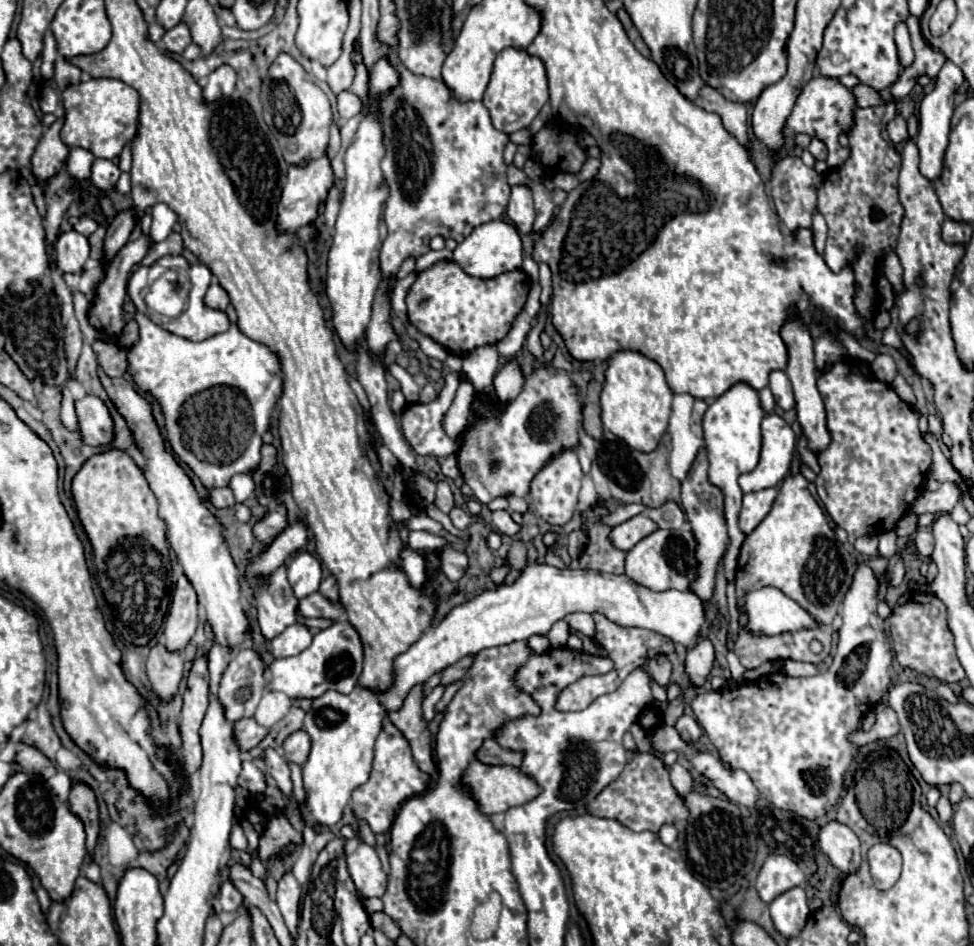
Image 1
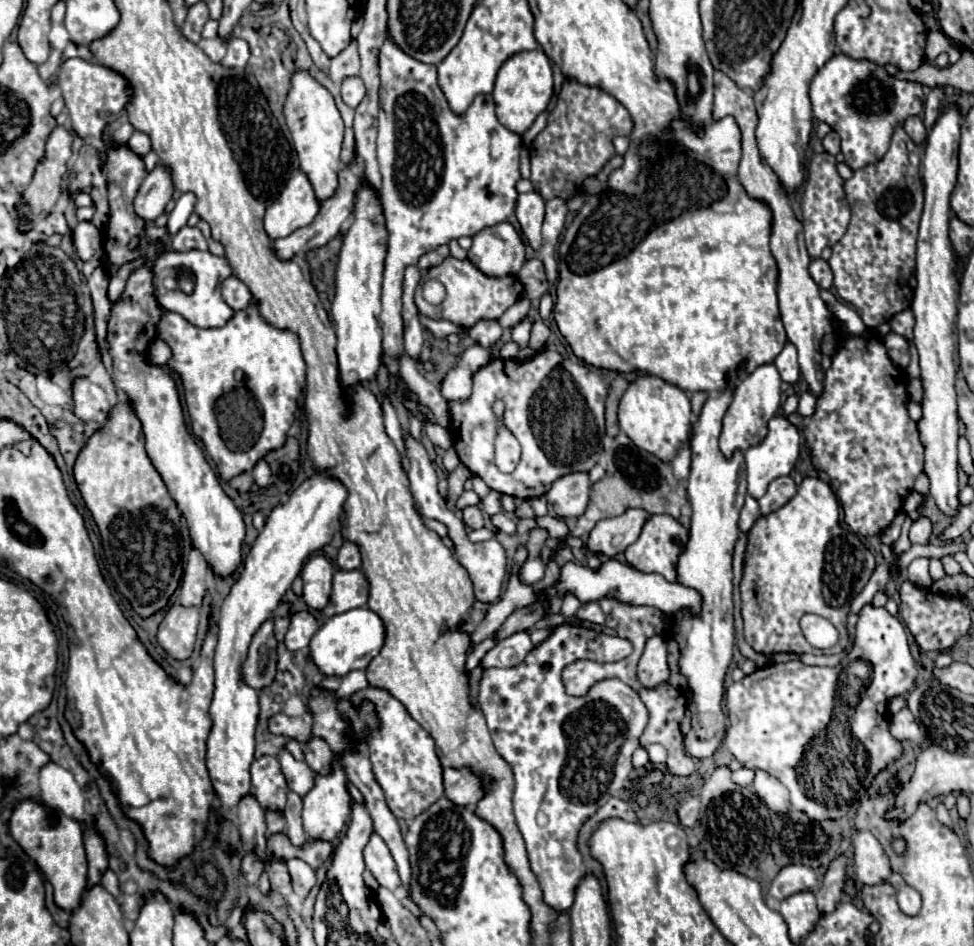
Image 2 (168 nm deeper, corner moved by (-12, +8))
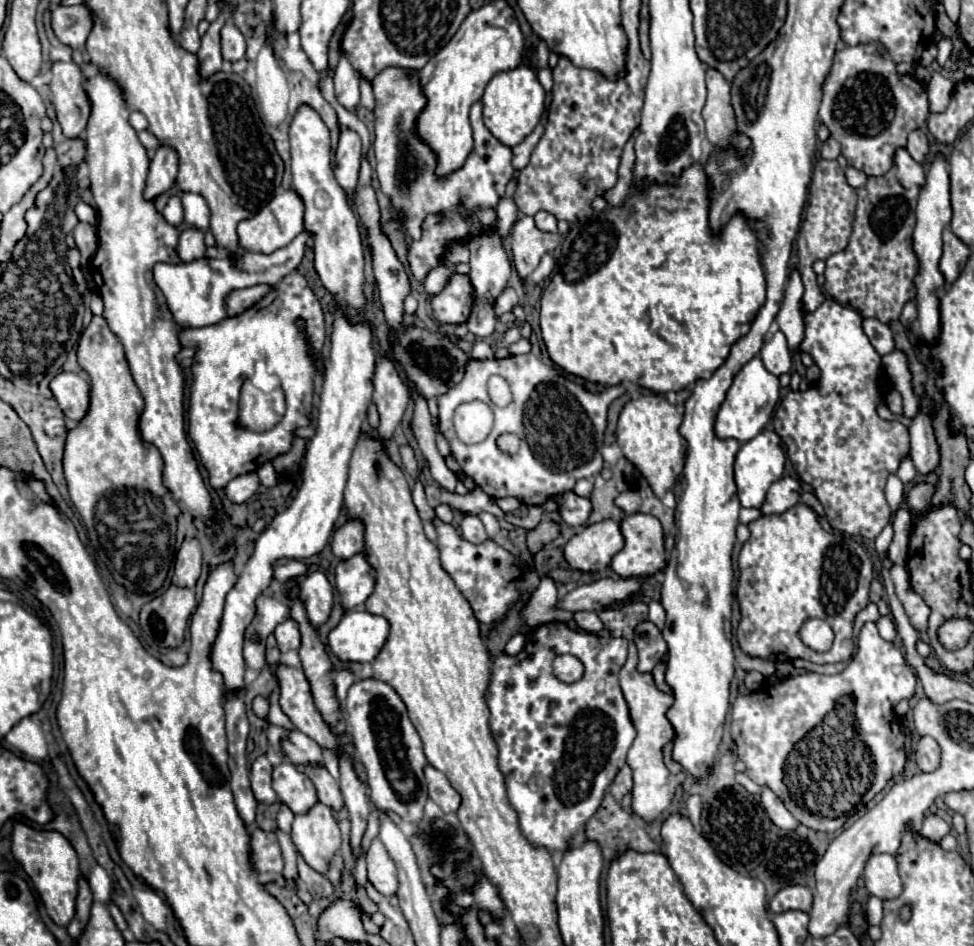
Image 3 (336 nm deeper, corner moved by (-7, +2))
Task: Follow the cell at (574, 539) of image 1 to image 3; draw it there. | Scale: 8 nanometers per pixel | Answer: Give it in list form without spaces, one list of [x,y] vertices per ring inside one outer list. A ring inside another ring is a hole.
[[[545,576],[539,586],[522,607],[520,614],[533,632],[542,624],[550,622],[567,623],[573,618],[573,613],[558,609],[558,591],[553,580]]]

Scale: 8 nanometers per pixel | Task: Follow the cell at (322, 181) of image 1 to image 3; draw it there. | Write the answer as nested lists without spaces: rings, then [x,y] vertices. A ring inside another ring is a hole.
[[[288,189],[276,195],[256,217],[242,221],[238,225],[238,239],[240,239],[240,247],[244,247],[246,251],[272,253],[288,245],[302,229],[304,229],[304,201],[302,197],[298,197],[294,189]]]

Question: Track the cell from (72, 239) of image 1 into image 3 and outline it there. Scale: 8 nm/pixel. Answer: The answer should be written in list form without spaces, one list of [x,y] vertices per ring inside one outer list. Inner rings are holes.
[[[78,223],[72,231],[74,235],[74,241],[76,241],[76,247],[82,255],[80,263],[86,265],[90,261],[90,257],[94,255],[96,247],[98,247],[98,237],[96,237],[96,225],[90,225],[90,223]]]

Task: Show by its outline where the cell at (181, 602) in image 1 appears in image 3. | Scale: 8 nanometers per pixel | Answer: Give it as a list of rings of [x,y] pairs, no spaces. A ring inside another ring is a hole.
[[[198,539],[182,543],[175,555],[174,585],[194,589],[202,569],[202,549]]]

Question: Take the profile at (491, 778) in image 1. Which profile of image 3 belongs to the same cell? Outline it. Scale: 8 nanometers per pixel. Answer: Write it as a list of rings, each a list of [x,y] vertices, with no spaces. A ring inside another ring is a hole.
[[[426,765],[424,773],[426,773],[426,781],[428,781],[428,793],[432,793],[432,801],[436,805],[440,805],[440,809],[444,813],[454,813],[462,801],[458,797],[458,791],[450,785],[446,775],[442,771],[434,769],[432,765]]]

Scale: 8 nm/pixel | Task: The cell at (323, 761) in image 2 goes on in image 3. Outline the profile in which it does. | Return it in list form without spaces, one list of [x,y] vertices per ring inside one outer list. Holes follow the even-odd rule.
[[[304,765],[304,773],[312,779],[316,791],[318,791],[318,799],[332,807],[334,811],[340,811],[344,807],[344,801],[342,801],[342,793],[340,793],[340,787],[338,783],[330,777],[330,773],[326,771],[326,767],[322,765]]]

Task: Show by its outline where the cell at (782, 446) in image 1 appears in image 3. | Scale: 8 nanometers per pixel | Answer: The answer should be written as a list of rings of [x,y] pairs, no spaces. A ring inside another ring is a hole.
[[[764,429],[752,441],[748,441],[740,447],[740,451],[736,455],[736,465],[734,465],[734,477],[736,477],[738,499],[740,499],[742,507],[760,507],[764,503],[768,487],[782,477],[784,463],[786,463],[786,453],[782,447],[782,439],[778,437],[776,431]]]

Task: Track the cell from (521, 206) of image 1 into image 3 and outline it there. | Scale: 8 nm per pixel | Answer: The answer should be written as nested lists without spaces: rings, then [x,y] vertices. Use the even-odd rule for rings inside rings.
[[[528,215],[520,217],[514,223],[510,237],[512,237],[512,259],[520,279],[530,275],[540,263],[540,259],[546,253],[554,253],[558,245],[558,237],[554,237],[552,233],[540,231],[534,225],[534,217],[528,217]]]

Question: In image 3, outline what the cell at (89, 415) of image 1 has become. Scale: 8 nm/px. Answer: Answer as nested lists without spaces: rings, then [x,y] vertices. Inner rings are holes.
[[[62,371],[50,383],[54,399],[68,419],[82,421],[90,407],[90,385],[78,373]]]

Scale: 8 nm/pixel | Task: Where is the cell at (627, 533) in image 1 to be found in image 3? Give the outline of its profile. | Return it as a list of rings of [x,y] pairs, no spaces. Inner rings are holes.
[[[606,519],[580,529],[564,547],[564,557],[572,569],[600,571],[624,547],[620,521]]]

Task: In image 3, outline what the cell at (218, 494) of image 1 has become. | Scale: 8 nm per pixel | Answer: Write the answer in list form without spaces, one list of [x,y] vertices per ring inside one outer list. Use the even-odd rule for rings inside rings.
[[[246,473],[246,475],[240,475],[234,481],[230,481],[224,491],[226,491],[226,497],[232,503],[244,503],[246,499],[250,499],[256,493],[258,487],[260,487],[258,475],[256,473]]]

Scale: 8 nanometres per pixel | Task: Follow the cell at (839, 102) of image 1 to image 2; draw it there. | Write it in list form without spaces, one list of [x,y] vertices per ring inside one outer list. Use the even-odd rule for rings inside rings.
[[[845,53],[831,57],[811,81],[813,115],[841,135],[841,151],[851,169],[877,163],[889,149],[893,129],[907,117],[923,111],[925,93],[915,81],[903,81],[867,59],[853,59]]]

